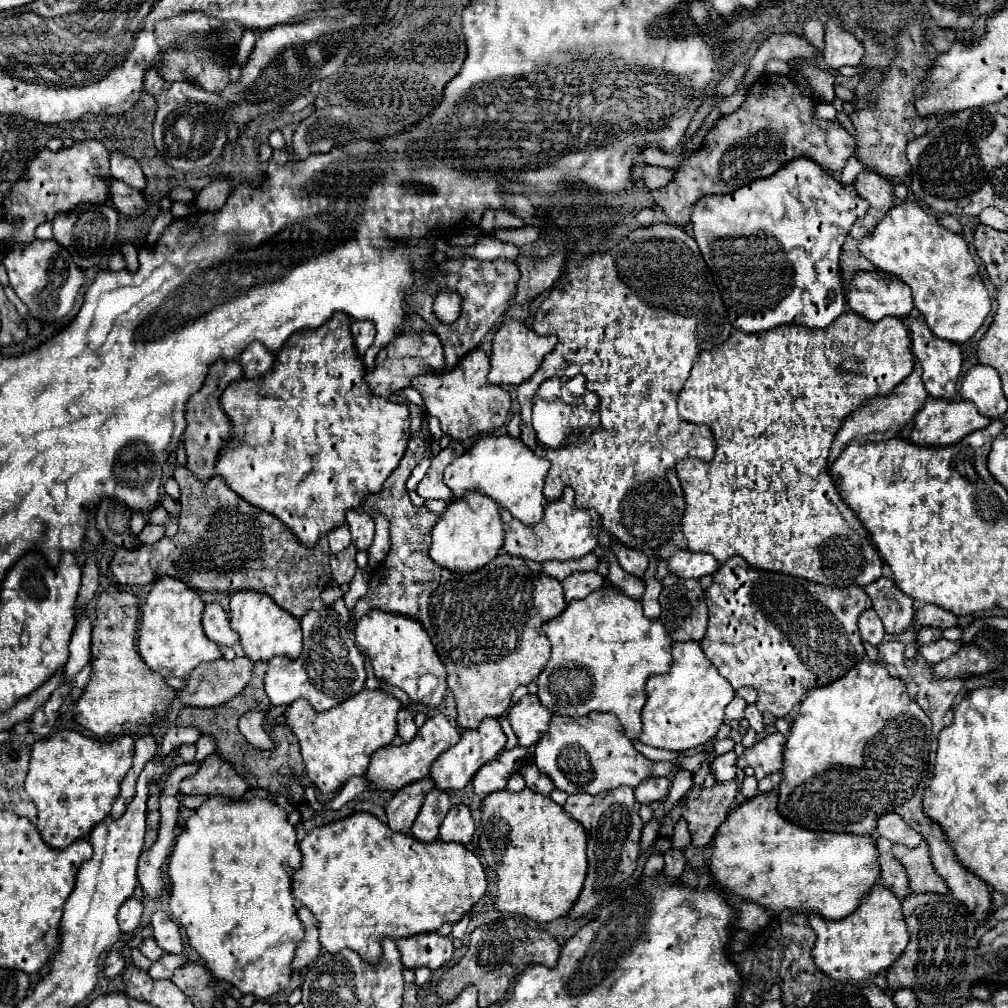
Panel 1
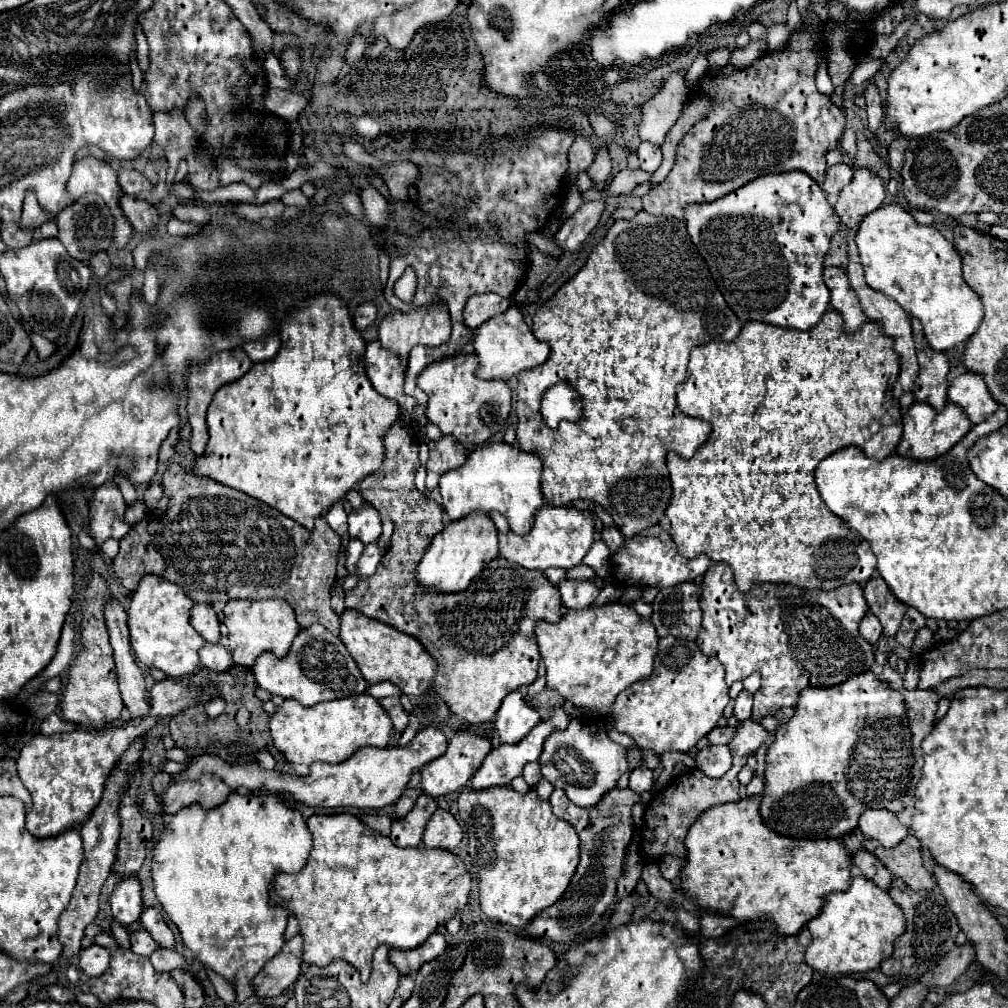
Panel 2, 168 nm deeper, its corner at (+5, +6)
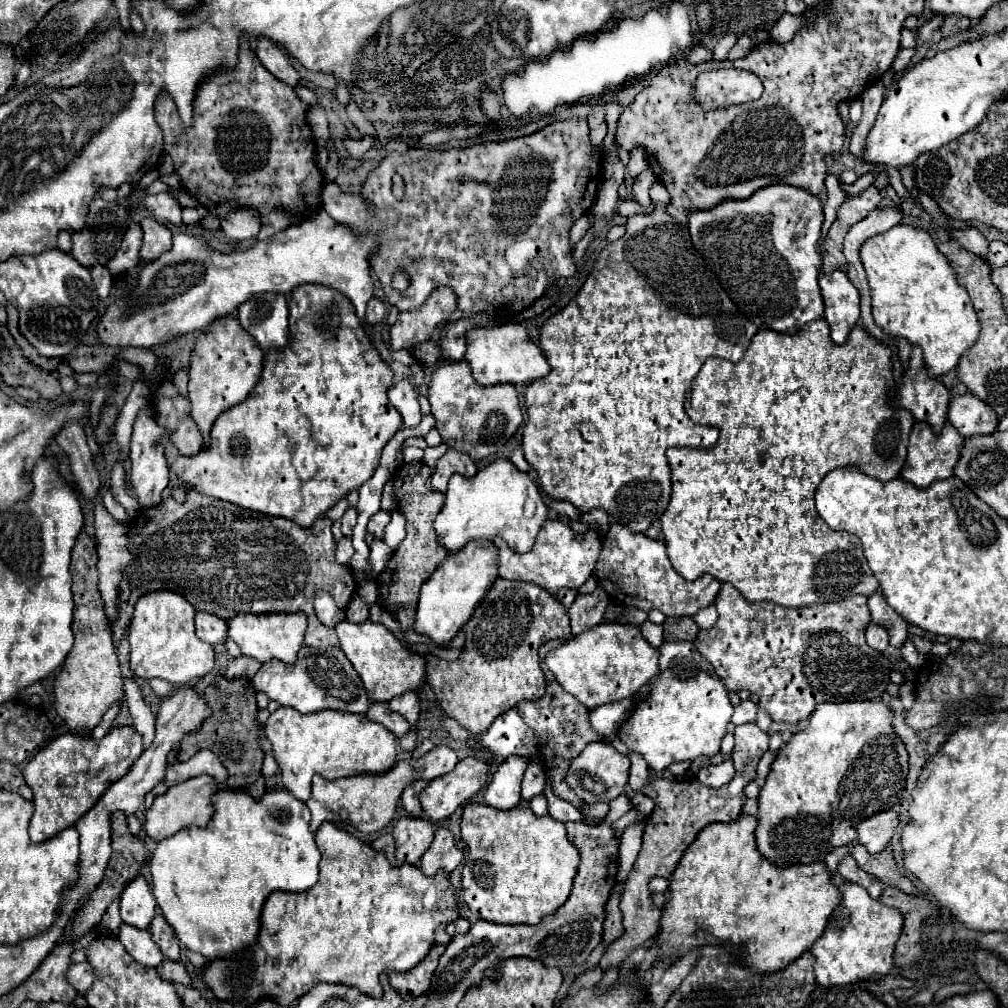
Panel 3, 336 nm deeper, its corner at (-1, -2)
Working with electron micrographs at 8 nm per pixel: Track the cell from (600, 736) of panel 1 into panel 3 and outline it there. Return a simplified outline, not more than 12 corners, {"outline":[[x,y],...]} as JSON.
{"outline":[[593,742],[567,782],[587,804],[611,802],[629,778],[629,758]]}

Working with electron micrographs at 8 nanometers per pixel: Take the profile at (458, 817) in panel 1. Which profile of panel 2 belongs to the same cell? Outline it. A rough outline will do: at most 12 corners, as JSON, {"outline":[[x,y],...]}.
{"outline":[[437,808],[423,844],[455,850],[463,830],[455,816]]}

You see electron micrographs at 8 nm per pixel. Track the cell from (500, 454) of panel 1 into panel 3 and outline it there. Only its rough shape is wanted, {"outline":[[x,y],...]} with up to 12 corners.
{"outline":[[499,458],[449,480],[433,522],[447,554],[471,540],[533,548],[547,506]]}

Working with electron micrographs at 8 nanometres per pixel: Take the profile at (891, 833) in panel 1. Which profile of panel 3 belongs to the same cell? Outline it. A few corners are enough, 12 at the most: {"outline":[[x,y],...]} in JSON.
{"outline":[[897,812],[859,822],[857,838],[877,854],[889,844],[897,824]]}

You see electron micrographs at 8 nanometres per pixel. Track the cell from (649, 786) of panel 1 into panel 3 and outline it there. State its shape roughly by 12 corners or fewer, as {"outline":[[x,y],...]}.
{"outline":[[637,752],[631,760],[629,786],[641,790],[649,782],[649,766]]}

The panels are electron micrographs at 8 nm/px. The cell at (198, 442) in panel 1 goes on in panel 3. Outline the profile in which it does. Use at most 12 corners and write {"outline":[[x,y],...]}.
{"outline":[[223,316],[191,352],[191,418],[217,416],[261,378],[263,350]]}

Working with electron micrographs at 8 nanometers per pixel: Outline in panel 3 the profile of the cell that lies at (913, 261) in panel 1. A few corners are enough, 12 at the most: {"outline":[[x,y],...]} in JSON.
{"outline":[[899,224],[859,248],[875,324],[931,378],[981,328],[933,238]]}

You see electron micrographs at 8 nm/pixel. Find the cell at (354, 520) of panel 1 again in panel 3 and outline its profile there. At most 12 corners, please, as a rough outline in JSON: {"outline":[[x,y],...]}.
{"outline":[[379,510],[371,516],[367,530],[375,538],[383,538],[383,530],[391,514]]}

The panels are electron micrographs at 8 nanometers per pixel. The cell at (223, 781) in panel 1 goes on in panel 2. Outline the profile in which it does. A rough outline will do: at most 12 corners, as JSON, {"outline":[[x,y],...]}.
{"outline":[[217,776],[171,784],[163,794],[167,814],[191,802],[215,808],[231,788]]}

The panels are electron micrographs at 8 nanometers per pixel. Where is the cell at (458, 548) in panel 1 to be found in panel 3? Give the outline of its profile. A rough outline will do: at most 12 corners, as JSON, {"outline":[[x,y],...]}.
{"outline":[[491,540],[421,586],[413,630],[447,648],[497,580]]}

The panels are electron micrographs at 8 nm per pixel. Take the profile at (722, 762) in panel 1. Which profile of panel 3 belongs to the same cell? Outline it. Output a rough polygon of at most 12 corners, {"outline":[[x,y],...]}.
{"outline":[[725,760],[701,768],[697,780],[709,788],[721,788],[735,774],[733,762]]}

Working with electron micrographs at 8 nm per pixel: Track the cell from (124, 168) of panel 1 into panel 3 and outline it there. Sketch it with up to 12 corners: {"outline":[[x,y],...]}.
{"outline":[[147,194],[145,208],[161,224],[179,226],[181,206],[167,194]]}

